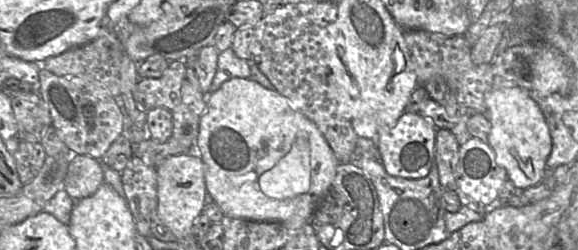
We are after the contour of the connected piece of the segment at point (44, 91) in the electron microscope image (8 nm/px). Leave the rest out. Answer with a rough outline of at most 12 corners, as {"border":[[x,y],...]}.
{"border":[[39,70],[52,126],[101,160],[123,113],[91,77]]}

